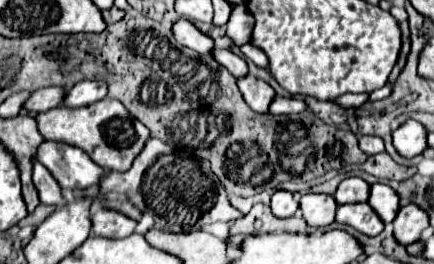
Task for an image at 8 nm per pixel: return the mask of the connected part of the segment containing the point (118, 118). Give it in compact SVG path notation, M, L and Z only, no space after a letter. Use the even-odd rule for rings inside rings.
M103 99L89 107L79 107L79 109L61 105L51 111L39 113L37 129L45 141L77 145L105 171L127 171L149 139L149 129L141 121L137 119L133 121L125 105L115 99ZM133 123L135 123L135 129L133 129ZM137 125L139 125L139 131L137 131Z

